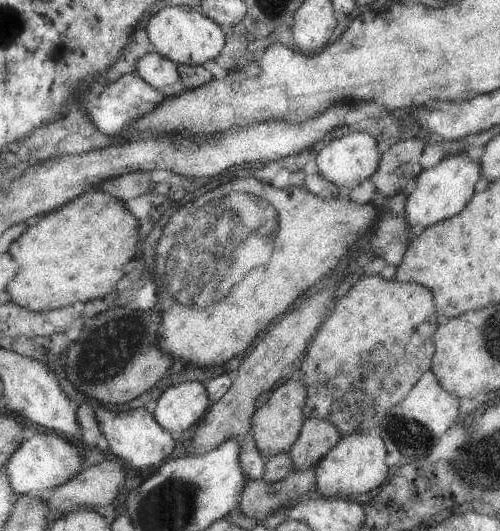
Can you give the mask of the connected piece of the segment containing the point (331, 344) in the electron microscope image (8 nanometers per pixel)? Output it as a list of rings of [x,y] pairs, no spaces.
[[[379,275],[359,278],[333,304],[331,314],[321,320],[305,356],[293,370],[305,388],[303,418],[318,418],[333,424],[340,437],[376,429],[385,412],[399,404],[421,374],[430,370],[436,315],[431,291],[423,285],[413,281],[402,283],[394,278],[385,280]]]

